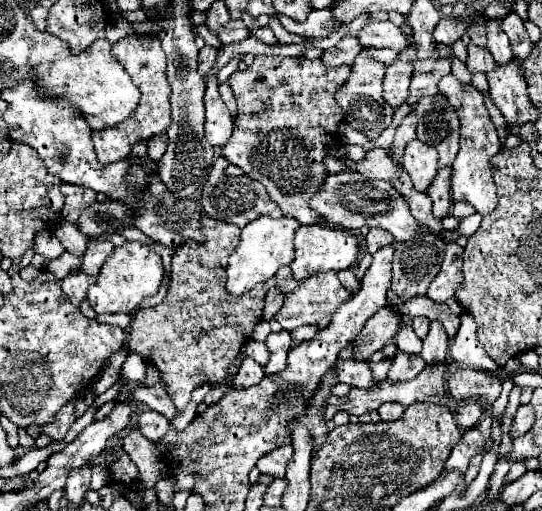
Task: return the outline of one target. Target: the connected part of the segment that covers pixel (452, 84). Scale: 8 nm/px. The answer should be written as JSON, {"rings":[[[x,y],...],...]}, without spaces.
{"rings":[[[448,74],[438,82],[438,90],[448,98],[448,102],[454,106],[454,110],[460,118],[460,152],[454,160],[452,198],[466,200],[476,208],[478,214],[488,216],[488,214],[492,214],[492,210],[498,202],[496,186],[492,180],[492,166],[490,166],[492,156],[500,152],[500,140],[496,134],[496,128],[488,116],[488,110],[484,106],[480,90],[476,90],[474,86],[462,84],[452,74]]]}

